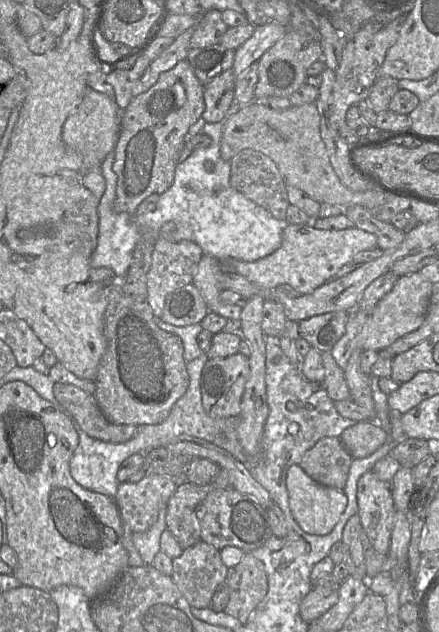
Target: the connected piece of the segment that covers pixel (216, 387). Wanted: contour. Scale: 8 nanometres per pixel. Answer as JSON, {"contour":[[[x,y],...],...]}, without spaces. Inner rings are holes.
{"contour":[[[239,352],[207,359],[200,378],[205,412],[211,417],[238,416],[249,373],[249,358]]]}

